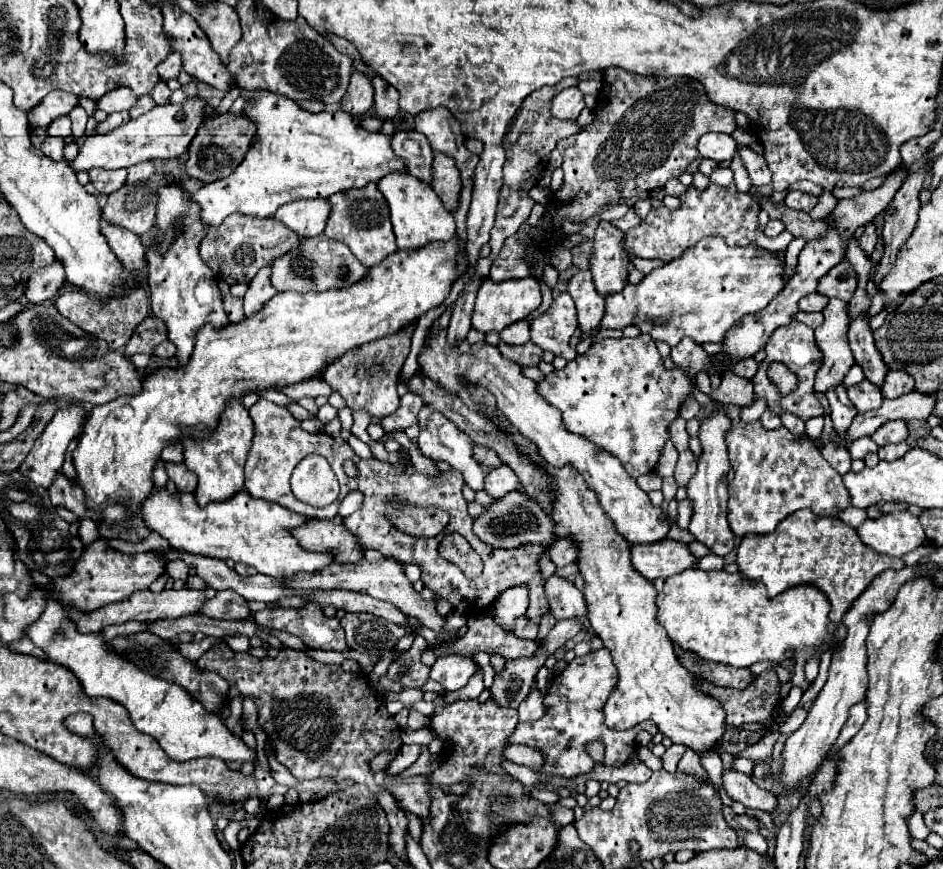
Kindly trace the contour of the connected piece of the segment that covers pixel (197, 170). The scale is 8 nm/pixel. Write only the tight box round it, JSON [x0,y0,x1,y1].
[185,113,255,183]

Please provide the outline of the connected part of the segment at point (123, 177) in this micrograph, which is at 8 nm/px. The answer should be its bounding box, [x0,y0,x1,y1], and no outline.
[89,169,127,195]

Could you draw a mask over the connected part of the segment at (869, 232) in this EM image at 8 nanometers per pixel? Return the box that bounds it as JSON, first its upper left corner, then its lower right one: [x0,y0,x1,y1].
[859,223,877,257]

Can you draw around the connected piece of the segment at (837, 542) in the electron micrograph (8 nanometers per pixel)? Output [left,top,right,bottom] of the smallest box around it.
[737,511,905,649]

